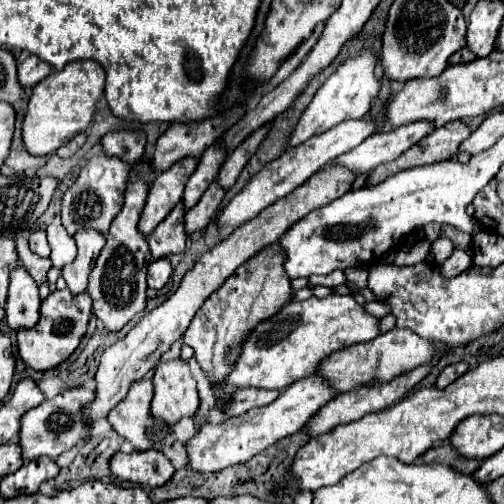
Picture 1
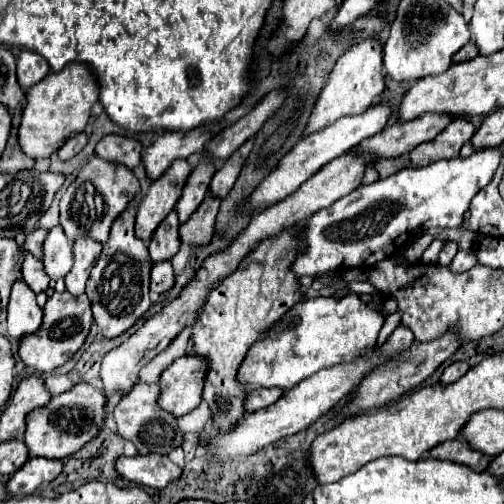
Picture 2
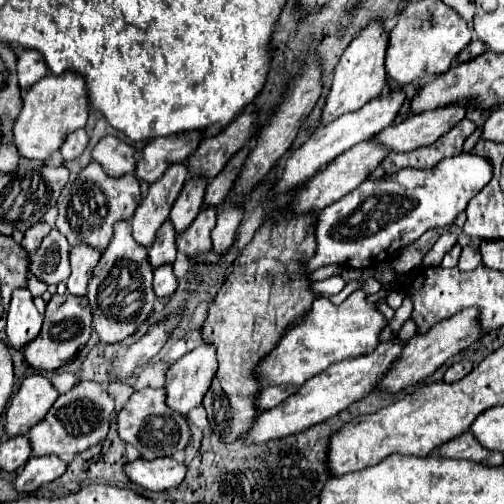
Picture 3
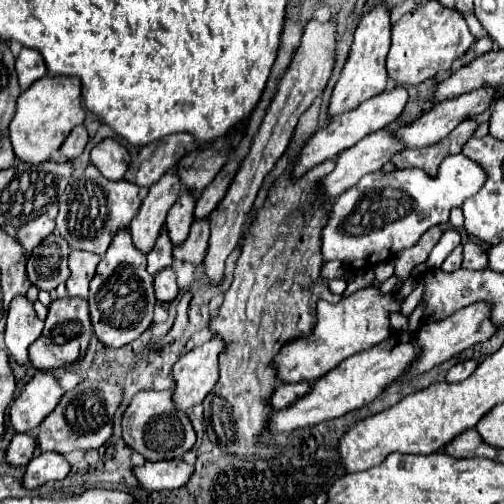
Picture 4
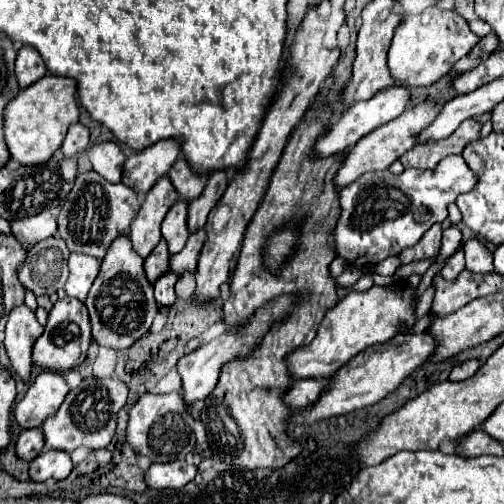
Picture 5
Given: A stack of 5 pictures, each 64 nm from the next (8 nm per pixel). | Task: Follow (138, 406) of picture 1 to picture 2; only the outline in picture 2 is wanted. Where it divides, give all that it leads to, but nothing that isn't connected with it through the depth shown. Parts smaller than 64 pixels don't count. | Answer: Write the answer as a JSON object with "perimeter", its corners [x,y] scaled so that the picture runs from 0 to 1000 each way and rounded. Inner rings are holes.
{"perimeter":[[[274,762],[226,810],[226,833],[234,841],[234,861],[246,873],[258,873],[274,889],[274,901],[333,901],[345,889],[353,889],[365,873],[365,861],[353,849],[349,825],[341,825],[337,817],[329,821],[321,810],[310,810],[313,786],[317,786],[317,770],[310,762]]]}

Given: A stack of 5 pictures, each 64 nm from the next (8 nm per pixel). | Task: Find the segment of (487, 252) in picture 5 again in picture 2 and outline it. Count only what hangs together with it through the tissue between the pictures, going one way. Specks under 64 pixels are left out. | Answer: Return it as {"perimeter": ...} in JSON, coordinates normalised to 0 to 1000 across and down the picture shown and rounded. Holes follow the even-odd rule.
{"perimeter":[[[913,496],[909,504],[905,504],[905,512],[897,516],[897,524],[893,524],[893,536],[897,540],[925,540],[925,536],[933,536],[937,528],[944,528],[948,524],[948,516],[944,516],[944,504],[940,500],[921,500],[921,496]]]}

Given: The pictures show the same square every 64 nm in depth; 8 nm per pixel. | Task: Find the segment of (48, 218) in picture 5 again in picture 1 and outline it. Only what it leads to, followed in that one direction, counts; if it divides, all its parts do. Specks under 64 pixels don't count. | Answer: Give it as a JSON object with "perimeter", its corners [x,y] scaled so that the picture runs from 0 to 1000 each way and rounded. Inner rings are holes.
{"perimeter":[[[71,456],[63,460],[60,468],[60,496],[83,512],[91,512],[99,504],[99,492],[95,492],[95,480],[91,480],[91,456]]]}

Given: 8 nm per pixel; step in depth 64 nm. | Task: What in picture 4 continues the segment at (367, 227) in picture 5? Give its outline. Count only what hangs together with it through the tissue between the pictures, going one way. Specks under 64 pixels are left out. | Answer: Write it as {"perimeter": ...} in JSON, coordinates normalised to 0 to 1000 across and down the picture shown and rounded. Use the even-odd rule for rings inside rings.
{"perimeter":[[[921,306],[885,310],[865,349],[829,333],[738,341],[730,381],[698,369],[690,381],[679,381],[659,409],[655,437],[639,460],[643,516],[675,516],[702,536],[722,532],[730,520],[742,528],[778,516],[794,496],[821,488],[849,452],[889,440],[893,417],[940,389],[960,365],[960,349],[964,341]]]}

